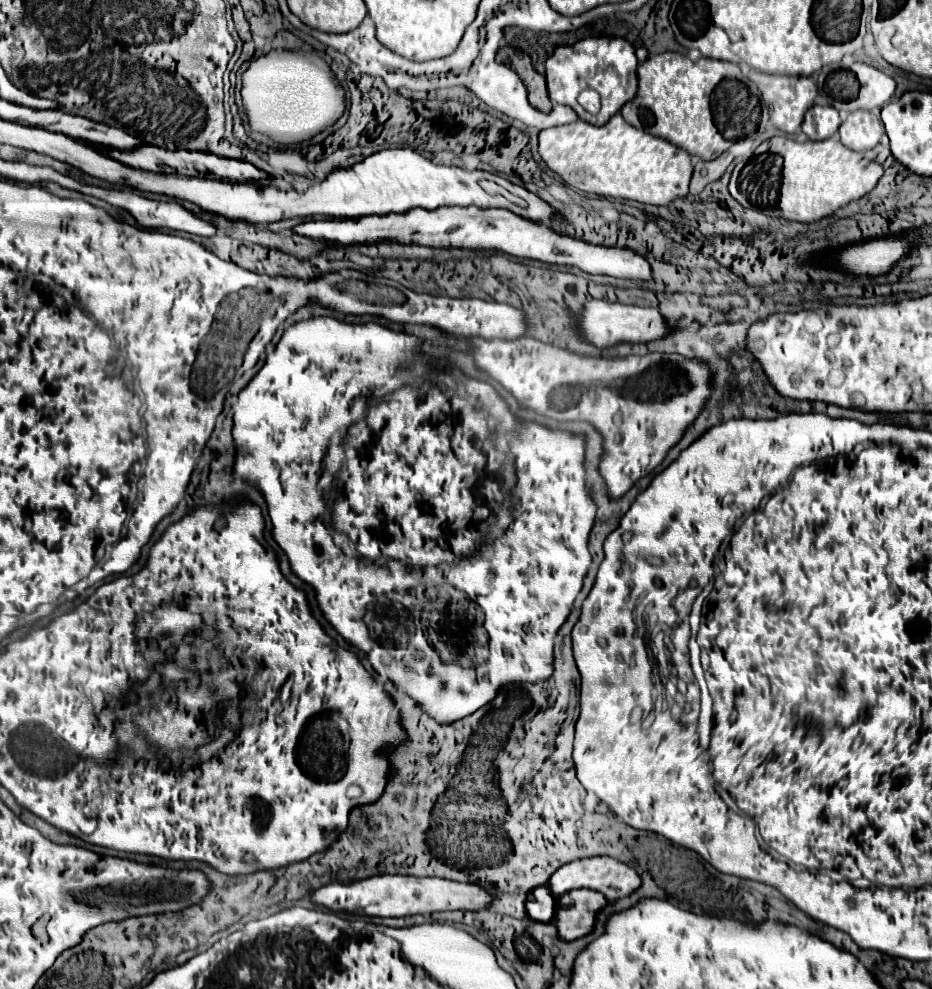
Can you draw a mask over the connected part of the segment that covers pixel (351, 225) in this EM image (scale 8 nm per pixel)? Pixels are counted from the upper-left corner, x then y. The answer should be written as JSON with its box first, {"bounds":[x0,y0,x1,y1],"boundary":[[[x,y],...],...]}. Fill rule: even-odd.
{"bounds":[294,206,652,278],"boundary":[[[476,206],[460,208],[436,208],[424,210],[416,208],[406,214],[388,214],[388,216],[362,216],[362,218],[332,218],[332,220],[310,220],[294,228],[296,234],[308,236],[314,240],[338,242],[342,246],[352,244],[376,244],[376,242],[398,242],[398,244],[416,244],[428,248],[464,248],[464,250],[500,250],[510,256],[540,260],[546,264],[558,266],[576,266],[588,274],[604,274],[616,278],[652,278],[650,264],[634,254],[628,248],[604,248],[592,246],[570,236],[556,234],[544,224],[528,224],[520,220],[514,212],[508,210],[482,210]]]}

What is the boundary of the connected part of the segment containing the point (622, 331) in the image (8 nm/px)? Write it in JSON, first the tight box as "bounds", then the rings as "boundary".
{"bounds":[580,300,668,348],"boundary":[[[590,300],[584,306],[584,314],[580,320],[580,328],[584,338],[598,348],[614,346],[618,342],[648,342],[664,338],[668,328],[664,316],[656,308],[642,308],[642,306],[626,306],[626,304],[612,304],[606,300]]]}

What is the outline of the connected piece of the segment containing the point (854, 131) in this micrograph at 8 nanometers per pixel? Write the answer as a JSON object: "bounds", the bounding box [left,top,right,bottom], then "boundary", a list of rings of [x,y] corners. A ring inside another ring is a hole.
{"bounds":[840,110,884,152],"boundary":[[[856,110],[840,124],[842,142],[846,144],[846,148],[856,152],[874,148],[880,142],[882,134],[884,134],[882,120],[868,110]]]}

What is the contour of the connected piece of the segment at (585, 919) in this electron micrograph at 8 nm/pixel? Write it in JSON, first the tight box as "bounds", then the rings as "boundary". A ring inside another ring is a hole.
{"bounds":[554,890,606,942],"boundary":[[[572,890],[560,896],[556,902],[554,924],[558,930],[558,938],[564,942],[586,936],[596,920],[596,912],[606,906],[606,898],[598,892],[588,890]]]}

